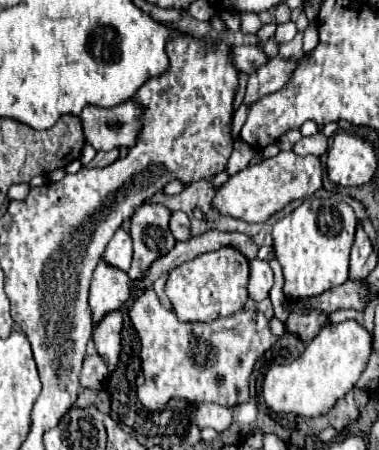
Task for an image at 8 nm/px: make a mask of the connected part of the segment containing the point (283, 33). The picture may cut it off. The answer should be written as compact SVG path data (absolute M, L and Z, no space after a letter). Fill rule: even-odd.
M289 21L289 23L277 25L277 31L275 31L273 39L275 39L275 41L281 45L281 43L287 43L287 41L291 41L291 39L295 37L295 33L297 33L297 29L295 29L295 23L293 23L293 21Z

